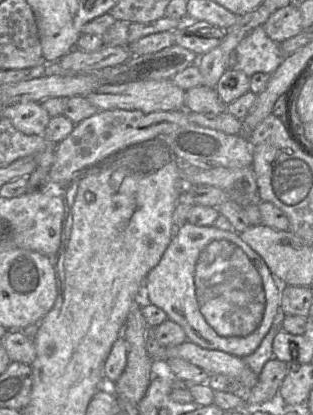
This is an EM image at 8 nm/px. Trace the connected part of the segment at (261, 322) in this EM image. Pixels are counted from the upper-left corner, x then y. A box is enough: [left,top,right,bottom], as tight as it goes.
[140,222,281,358]

